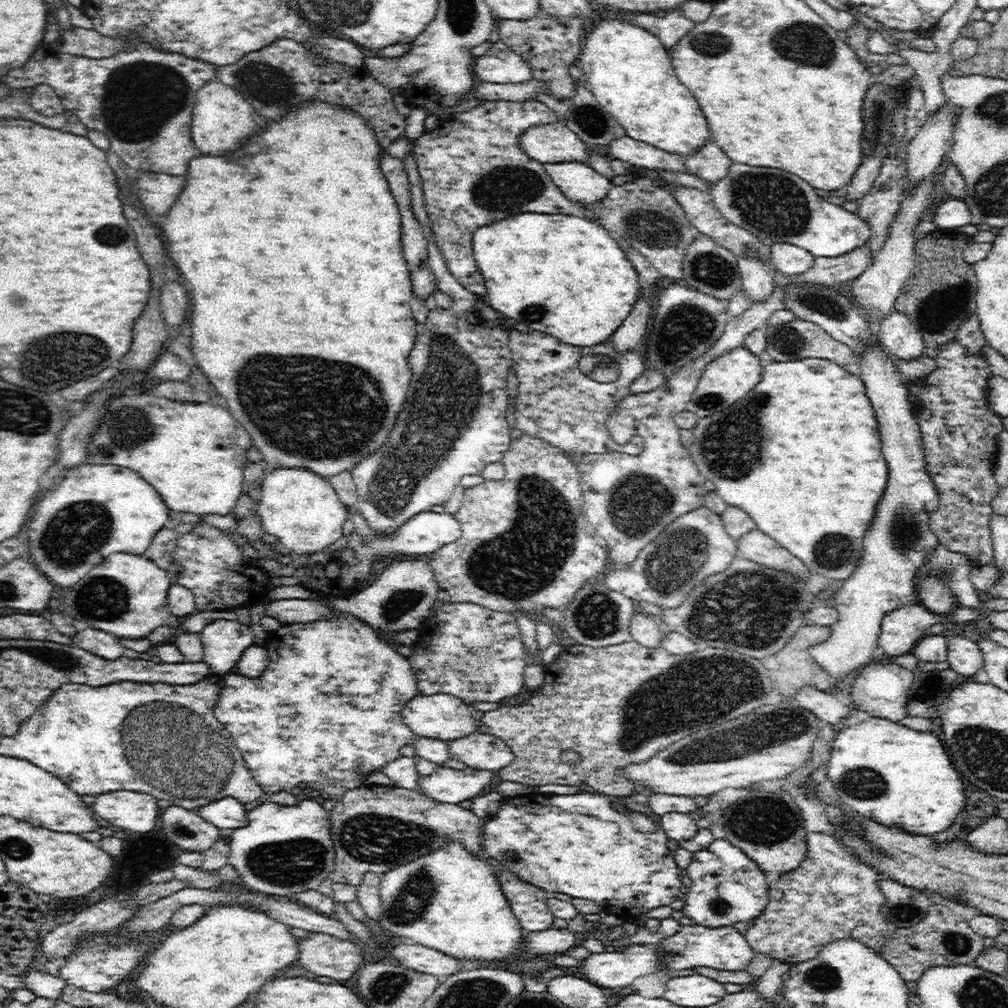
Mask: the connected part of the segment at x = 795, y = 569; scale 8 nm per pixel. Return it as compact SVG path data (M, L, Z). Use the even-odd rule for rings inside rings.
M758 528L746 533L737 541L737 550L748 560L776 570L788 570L801 580L808 581L810 576L811 570L802 560L792 556L786 548L782 548L781 544Z

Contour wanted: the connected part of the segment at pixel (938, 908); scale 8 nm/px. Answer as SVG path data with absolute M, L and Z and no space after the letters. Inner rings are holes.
M956 902L950 904L932 904L928 914L913 927L897 928L890 940L882 946L881 955L898 970L909 995L916 995L917 984L923 974L934 967L952 967L970 964L985 949L983 937L968 926L968 920L980 914L976 908L968 908Z

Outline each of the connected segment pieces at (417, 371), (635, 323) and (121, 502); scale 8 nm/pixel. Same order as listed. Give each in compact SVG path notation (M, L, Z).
M460 290L460 302L449 308L436 307L428 312L419 335L410 351L412 382L404 408L390 434L390 440L372 456L352 468L353 482L357 487L356 509L368 522L373 533L389 535L404 522L432 506L443 505L455 492L466 474L480 475L491 463L500 463L508 452L512 436L506 423L509 393L506 377L512 366L508 330L501 326L484 326L485 315L475 311L475 302L481 297Z
M640 298L636 308L630 312L628 320L622 322L622 326L614 332L612 346L622 354L638 348L648 326L648 318L650 318L650 304L648 300Z
M87 462L60 472L50 492L38 502L28 532L30 558L60 590L65 590L112 552L142 555L168 520L170 510L164 500L136 472Z

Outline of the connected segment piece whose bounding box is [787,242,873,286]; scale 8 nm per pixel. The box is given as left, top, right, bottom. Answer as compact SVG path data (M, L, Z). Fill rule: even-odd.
M867 242L848 254L836 258L816 257L812 268L801 275L787 276L789 282L805 284L825 284L826 286L858 278L872 262L873 256Z

